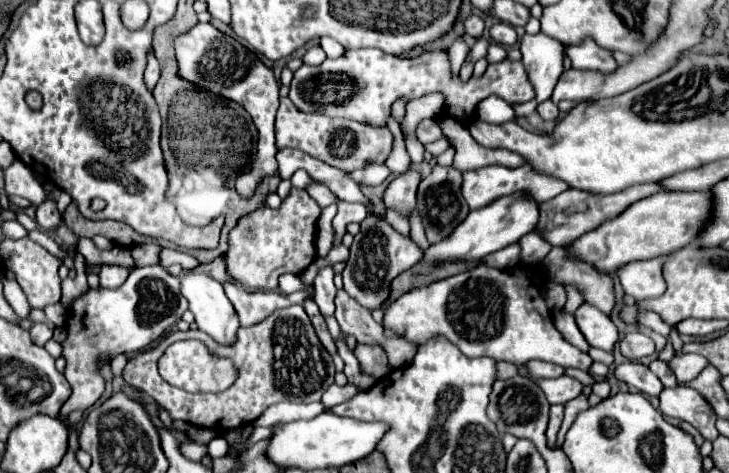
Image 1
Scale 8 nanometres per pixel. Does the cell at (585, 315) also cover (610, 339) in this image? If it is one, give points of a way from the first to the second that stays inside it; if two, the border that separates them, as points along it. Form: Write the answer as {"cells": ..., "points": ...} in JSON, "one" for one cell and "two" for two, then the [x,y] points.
{"cells":"one","points":[[595,318]]}

